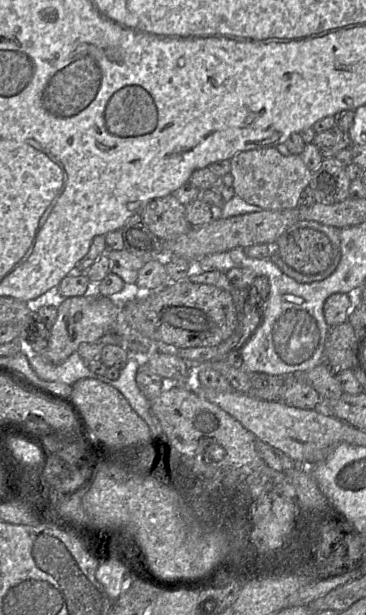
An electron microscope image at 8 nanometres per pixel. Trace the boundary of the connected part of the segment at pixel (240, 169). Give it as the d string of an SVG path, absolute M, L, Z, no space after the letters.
M259 148L240 152L230 159L230 174L235 195L262 210L298 208L301 192L309 186L312 172L300 155L282 155L276 148Z

